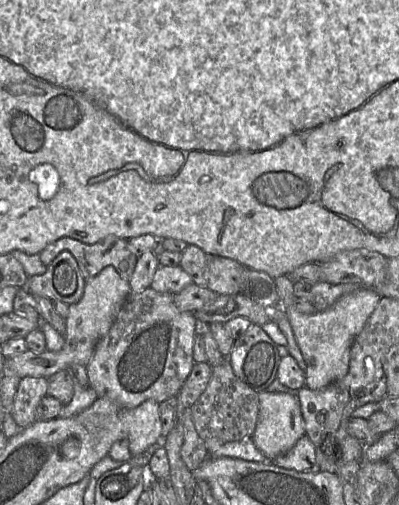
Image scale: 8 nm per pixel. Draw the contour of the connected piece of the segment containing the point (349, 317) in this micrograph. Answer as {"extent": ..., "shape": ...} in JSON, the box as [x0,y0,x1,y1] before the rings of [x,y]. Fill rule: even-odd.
{"extent":[274,276,381,390],"shape":[[[280,276],[274,279],[274,283],[280,297],[280,305],[291,325],[306,365],[304,387],[310,390],[319,390],[342,379],[349,369],[351,346],[377,307],[381,298],[379,294],[373,289],[360,287],[340,297],[329,308],[306,315],[295,308],[297,298],[293,291],[294,282],[288,276]]]}

